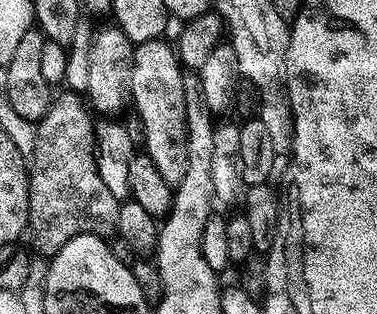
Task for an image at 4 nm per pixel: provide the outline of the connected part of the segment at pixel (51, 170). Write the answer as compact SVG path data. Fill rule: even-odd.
M65 93L51 102L48 113L44 118L38 120L36 124L36 134L34 136L34 153L32 156L32 166L29 168L30 173L30 222L28 224L28 235L34 238L33 250L42 257L52 257L64 245L68 245L68 241L72 241L72 237L80 237L81 235L101 235L109 236L109 231L113 232L118 226L118 209L120 201L116 197L112 197L112 189L108 189L108 185L104 181L104 177L98 171L98 152L96 150L96 119L92 114L91 108L88 106L87 100L78 93Z

